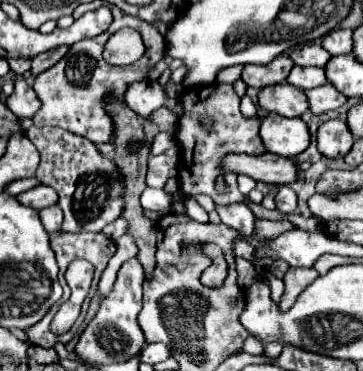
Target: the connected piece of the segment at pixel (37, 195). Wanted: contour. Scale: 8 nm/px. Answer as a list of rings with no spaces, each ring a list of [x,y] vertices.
[[[38,184],[32,190],[28,190],[24,194],[18,194],[16,198],[24,206],[30,206],[34,210],[42,210],[42,208],[54,206],[56,200],[58,200],[58,194],[56,194],[56,190],[52,190],[52,188],[44,186],[44,184]]]

